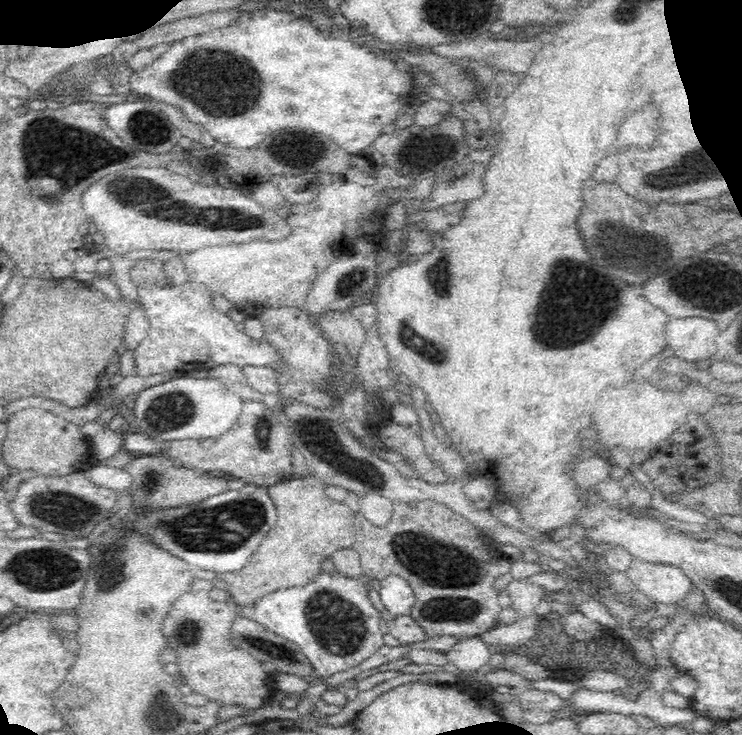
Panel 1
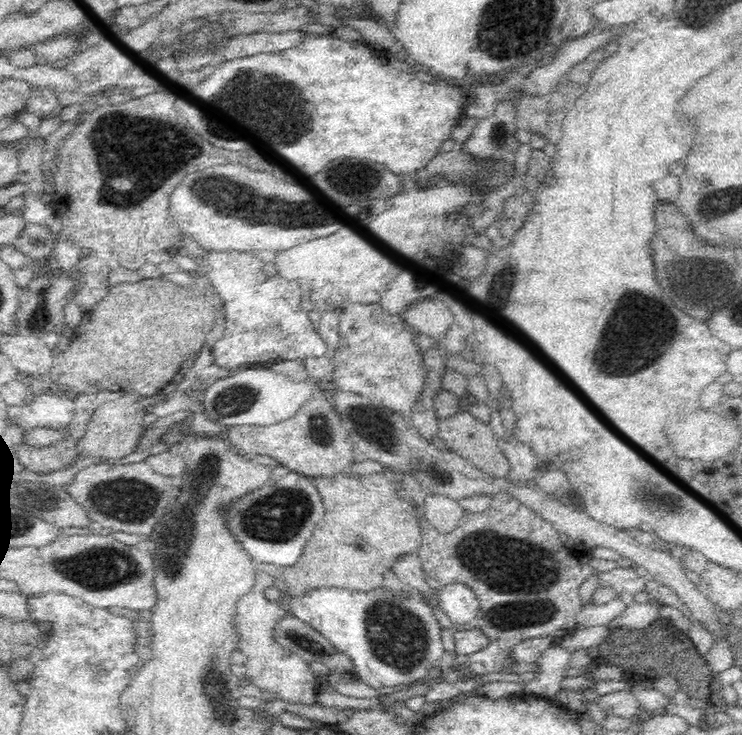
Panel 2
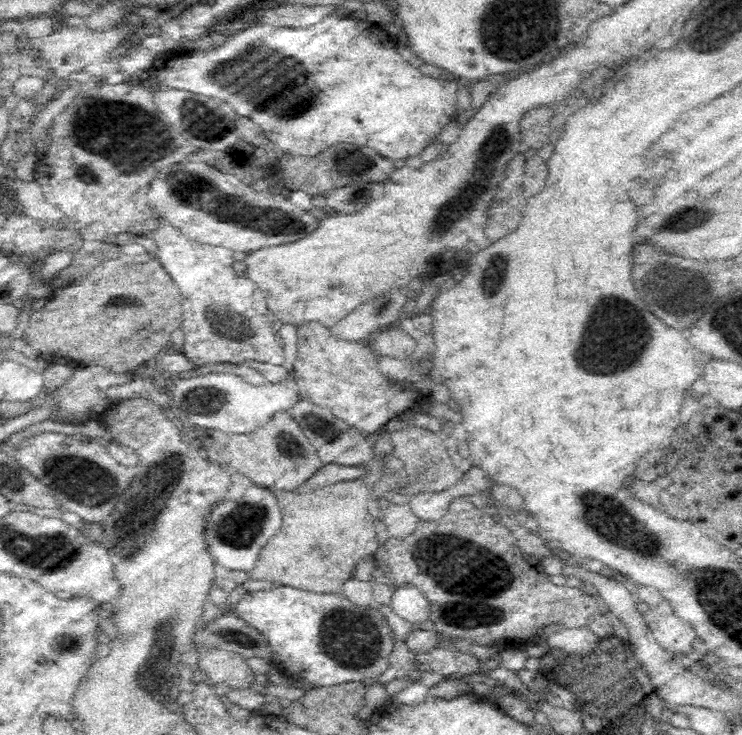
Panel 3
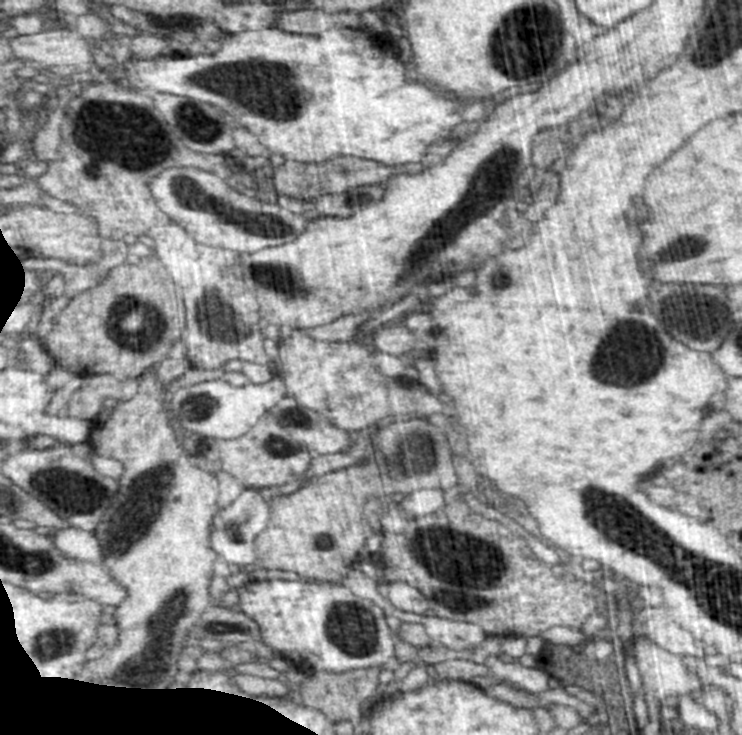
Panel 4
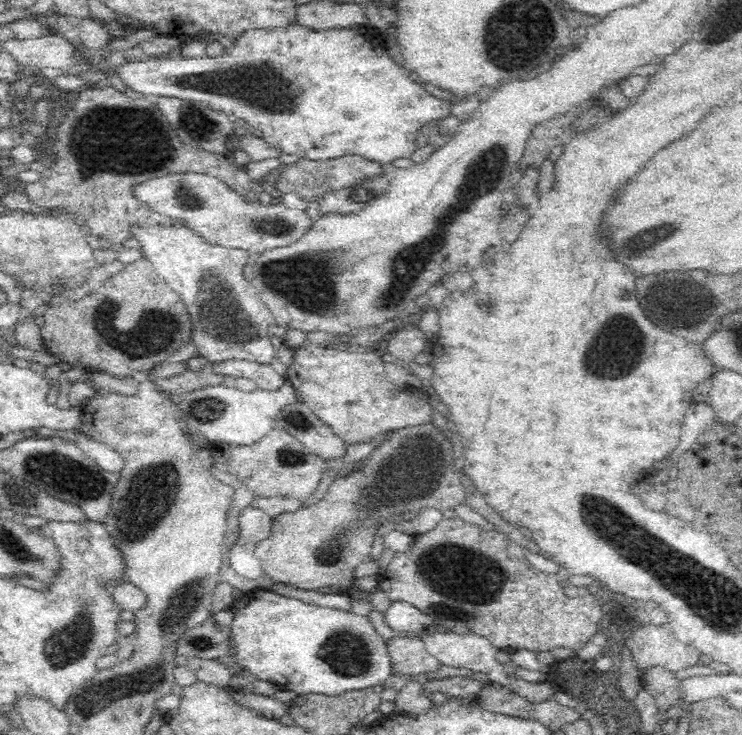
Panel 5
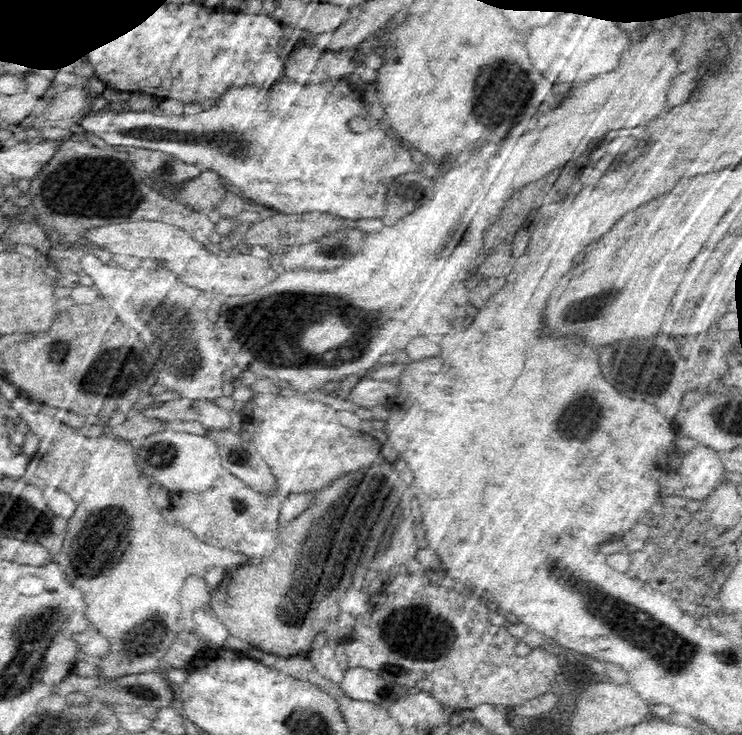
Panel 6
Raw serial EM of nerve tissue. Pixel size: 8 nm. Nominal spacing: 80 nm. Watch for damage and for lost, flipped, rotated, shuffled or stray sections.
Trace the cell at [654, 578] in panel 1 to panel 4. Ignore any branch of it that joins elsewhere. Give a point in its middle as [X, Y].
[657, 621]

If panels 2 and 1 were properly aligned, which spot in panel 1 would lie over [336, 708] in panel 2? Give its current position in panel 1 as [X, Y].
[282, 705]

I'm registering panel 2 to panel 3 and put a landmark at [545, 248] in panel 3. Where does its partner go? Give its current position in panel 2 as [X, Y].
[560, 249]

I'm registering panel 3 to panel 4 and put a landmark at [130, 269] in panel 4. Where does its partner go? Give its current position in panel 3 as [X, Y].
[120, 272]

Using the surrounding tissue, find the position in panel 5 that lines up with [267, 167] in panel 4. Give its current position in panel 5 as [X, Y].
[273, 164]

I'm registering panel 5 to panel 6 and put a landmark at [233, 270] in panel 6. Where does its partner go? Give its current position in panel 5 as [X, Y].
[268, 224]

